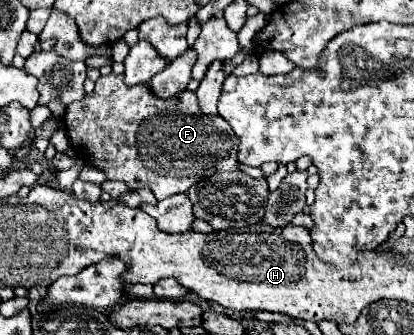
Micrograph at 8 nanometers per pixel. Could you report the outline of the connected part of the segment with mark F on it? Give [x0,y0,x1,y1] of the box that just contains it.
[64,72,238,200]

